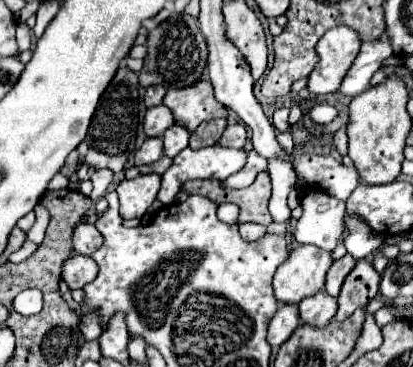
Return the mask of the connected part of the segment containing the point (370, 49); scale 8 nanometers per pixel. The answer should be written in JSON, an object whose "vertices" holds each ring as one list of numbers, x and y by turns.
{"vertices":[[387,30,377,40,367,40,361,44,361,50,357,54,357,60,349,68,347,76,343,78,343,84,339,88,339,94,343,96,357,96,365,88,369,88,371,76,381,68,383,60,393,56,391,48,391,38]]}

